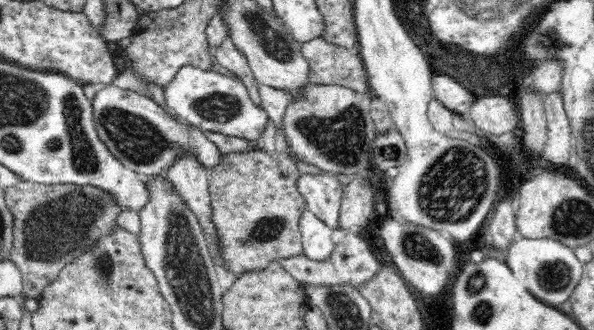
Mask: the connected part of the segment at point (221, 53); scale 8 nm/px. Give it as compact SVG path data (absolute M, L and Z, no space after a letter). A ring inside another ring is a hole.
M228 27L228 30L229 32L226 38L224 38L224 42L216 47L214 57L216 57L218 64L220 64L222 68L225 68L228 72L232 72L232 74L236 74L236 76L240 77L242 83L250 90L252 100L256 104L260 104L258 89L255 89L258 82L250 68L246 55L244 55L244 53L242 53L242 51L234 44L234 41L231 40L231 28Z

